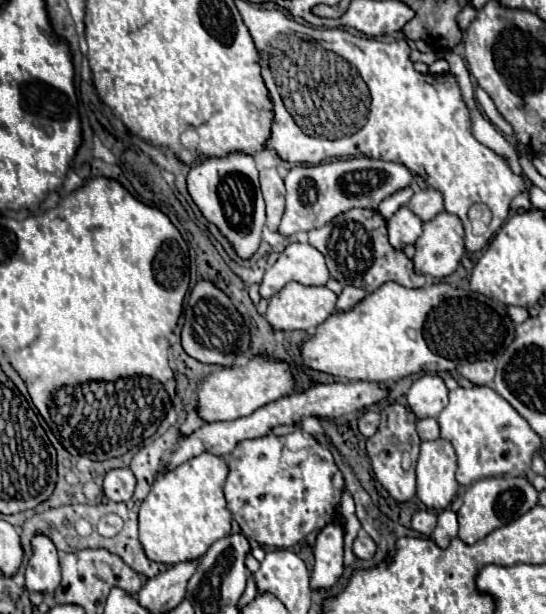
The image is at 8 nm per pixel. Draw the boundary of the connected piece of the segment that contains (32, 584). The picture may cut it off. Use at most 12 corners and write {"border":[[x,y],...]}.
{"border":[[33,537],[25,589],[53,597],[61,581],[57,549]]}

